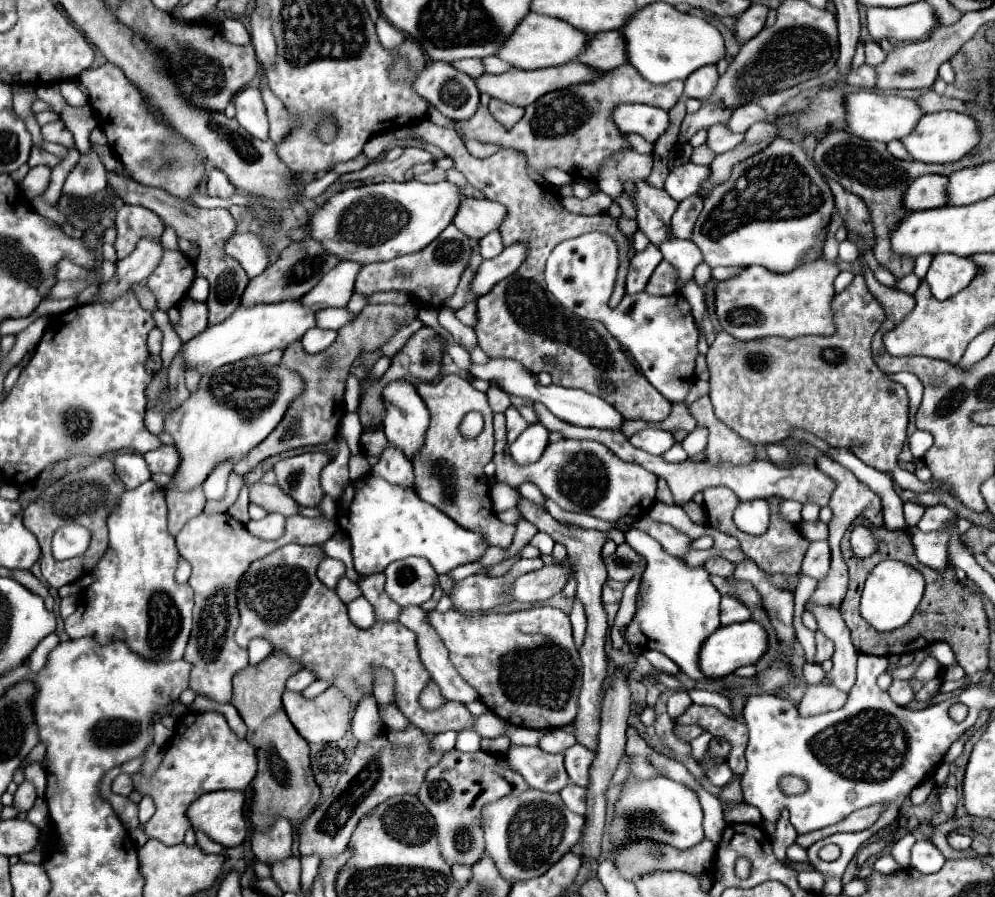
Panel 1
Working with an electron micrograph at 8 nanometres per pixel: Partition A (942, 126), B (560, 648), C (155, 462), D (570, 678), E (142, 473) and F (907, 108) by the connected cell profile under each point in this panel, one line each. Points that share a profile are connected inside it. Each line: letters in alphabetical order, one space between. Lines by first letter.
A
B D
C
E
F

